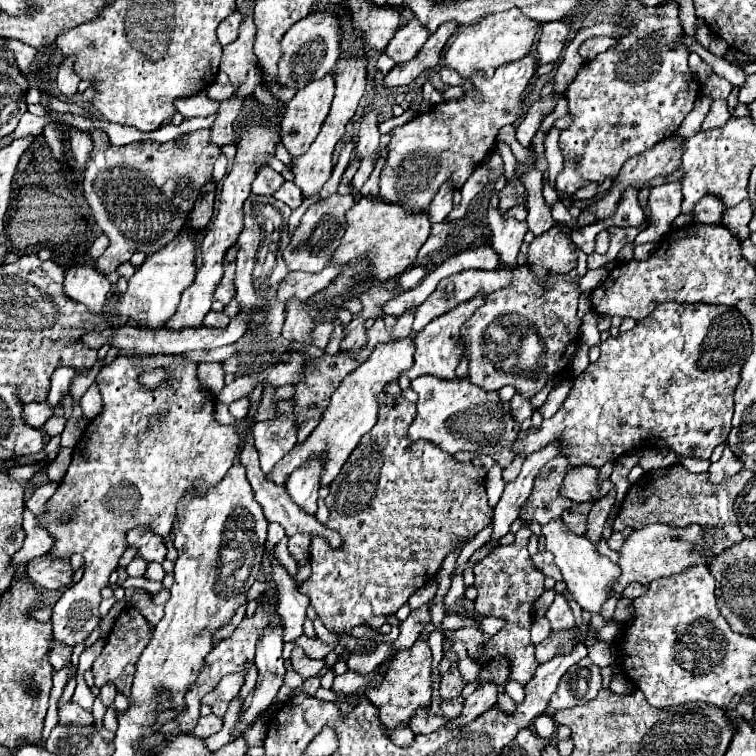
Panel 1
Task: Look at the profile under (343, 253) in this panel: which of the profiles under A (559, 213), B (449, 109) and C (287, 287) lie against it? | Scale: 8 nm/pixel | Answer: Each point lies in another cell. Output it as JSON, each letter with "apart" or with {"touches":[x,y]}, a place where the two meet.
{"A":"apart","B":{"touches":[401,204]},"C":{"touches":[333,278]}}

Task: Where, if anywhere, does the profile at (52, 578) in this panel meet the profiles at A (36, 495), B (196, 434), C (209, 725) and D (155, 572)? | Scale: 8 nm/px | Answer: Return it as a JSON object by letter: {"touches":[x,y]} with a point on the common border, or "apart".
{"A":"apart","B":{"touches":[57,557]},"C":"apart","D":"apart"}

